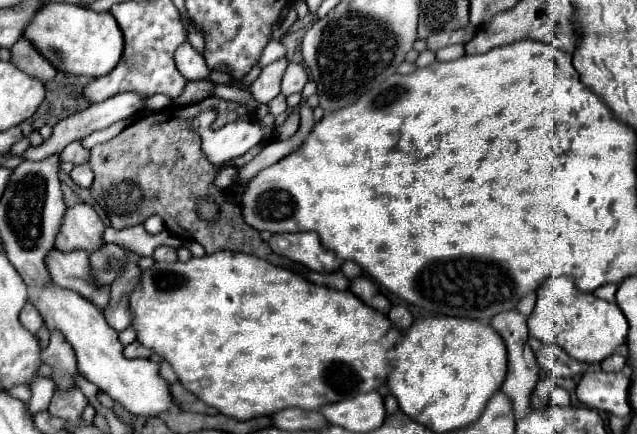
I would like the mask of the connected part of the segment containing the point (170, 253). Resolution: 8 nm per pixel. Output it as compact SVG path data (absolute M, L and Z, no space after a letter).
M159 246L159 248L155 248L153 258L155 258L157 262L175 262L175 260L177 260L177 252L175 252L175 248Z

